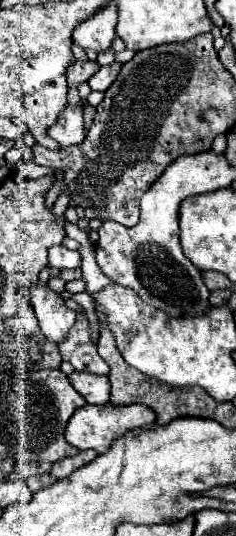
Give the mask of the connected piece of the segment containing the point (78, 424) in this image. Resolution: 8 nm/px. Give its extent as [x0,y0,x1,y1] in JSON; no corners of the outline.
[66,404,156,454]

